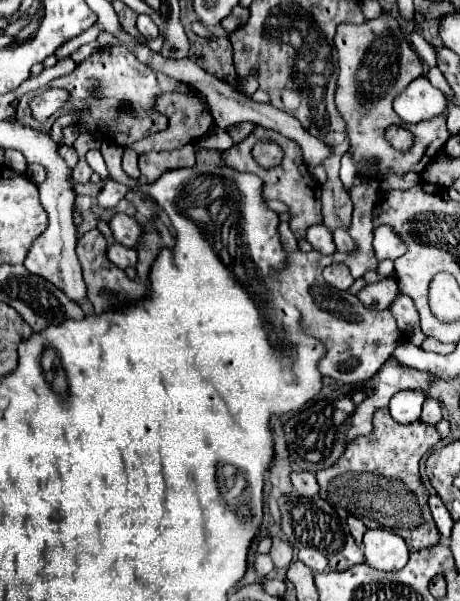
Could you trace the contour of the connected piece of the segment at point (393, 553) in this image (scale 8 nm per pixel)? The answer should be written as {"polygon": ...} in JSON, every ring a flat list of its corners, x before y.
{"polygon":[[368,529,364,535,364,557,372,569,400,571,408,563,408,547,402,537,386,529]]}

